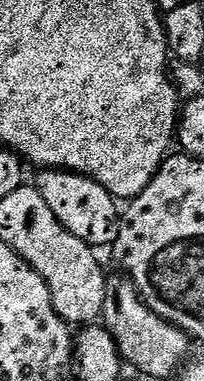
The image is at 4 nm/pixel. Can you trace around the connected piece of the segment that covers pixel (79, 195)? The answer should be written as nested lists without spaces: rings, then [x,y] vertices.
[[[41,170],[36,175],[35,187],[38,194],[43,202],[47,202],[47,206],[51,206],[51,214],[59,218],[59,222],[68,232],[75,234],[75,238],[79,238],[94,250],[108,249],[112,245],[119,227],[119,204],[106,188],[78,172]]]

